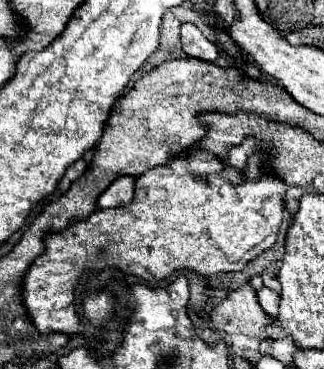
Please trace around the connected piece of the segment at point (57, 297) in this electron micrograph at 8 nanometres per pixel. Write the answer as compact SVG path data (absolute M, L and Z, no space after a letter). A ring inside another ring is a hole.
M246 139L242 145L232 147L228 153L228 163L222 163L214 155L206 151L190 151L184 157L172 159L168 165L154 167L140 175L134 183L134 199L130 205L116 209L96 209L94 215L86 219L76 219L64 231L46 233L44 235L44 253L34 259L22 279L22 303L26 305L26 313L32 325L42 333L66 333L66 335L82 335L84 323L80 321L78 311L66 311L74 303L76 283L100 273L106 267L114 267L120 273L140 277L144 281L160 281L170 277L178 269L192 269L202 277L210 277L216 273L242 271L252 259L260 257L266 249L276 243L278 227L284 219L284 203L282 193L286 185L270 173L264 173L258 181L244 181L242 185L232 185L226 179L220 179L220 173L226 165L242 171L246 167L246 159L260 147L256 139ZM194 173L206 175L206 179L196 179Z

